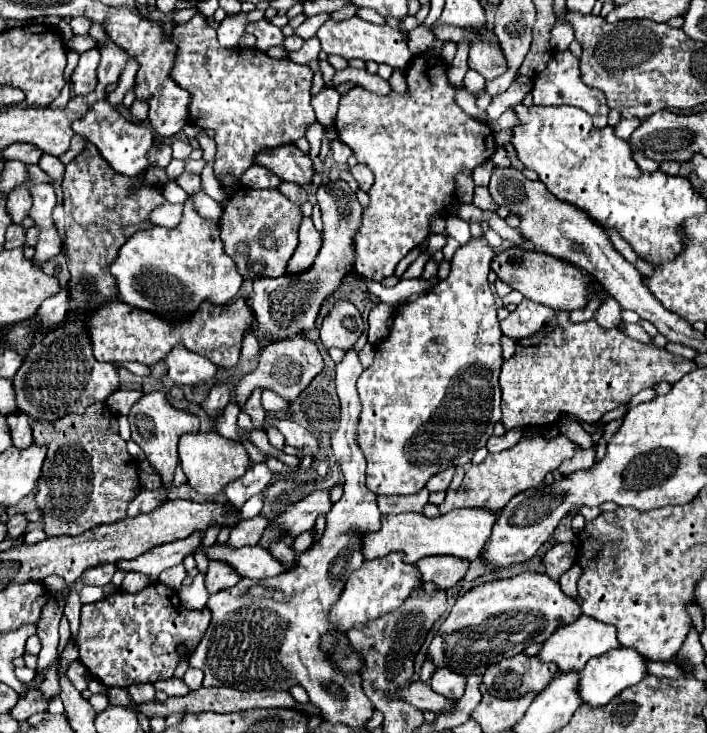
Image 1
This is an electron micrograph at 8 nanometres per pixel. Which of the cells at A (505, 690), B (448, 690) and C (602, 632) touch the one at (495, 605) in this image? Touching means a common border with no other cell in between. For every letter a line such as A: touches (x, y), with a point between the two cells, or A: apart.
A: touches (501, 659)
B: touches (452, 671)
C: touches (561, 627)

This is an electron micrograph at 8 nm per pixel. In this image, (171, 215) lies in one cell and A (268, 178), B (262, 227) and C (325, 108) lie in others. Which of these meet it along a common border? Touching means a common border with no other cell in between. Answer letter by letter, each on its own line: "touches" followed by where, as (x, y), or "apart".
A: apart
B: apart
C: apart

